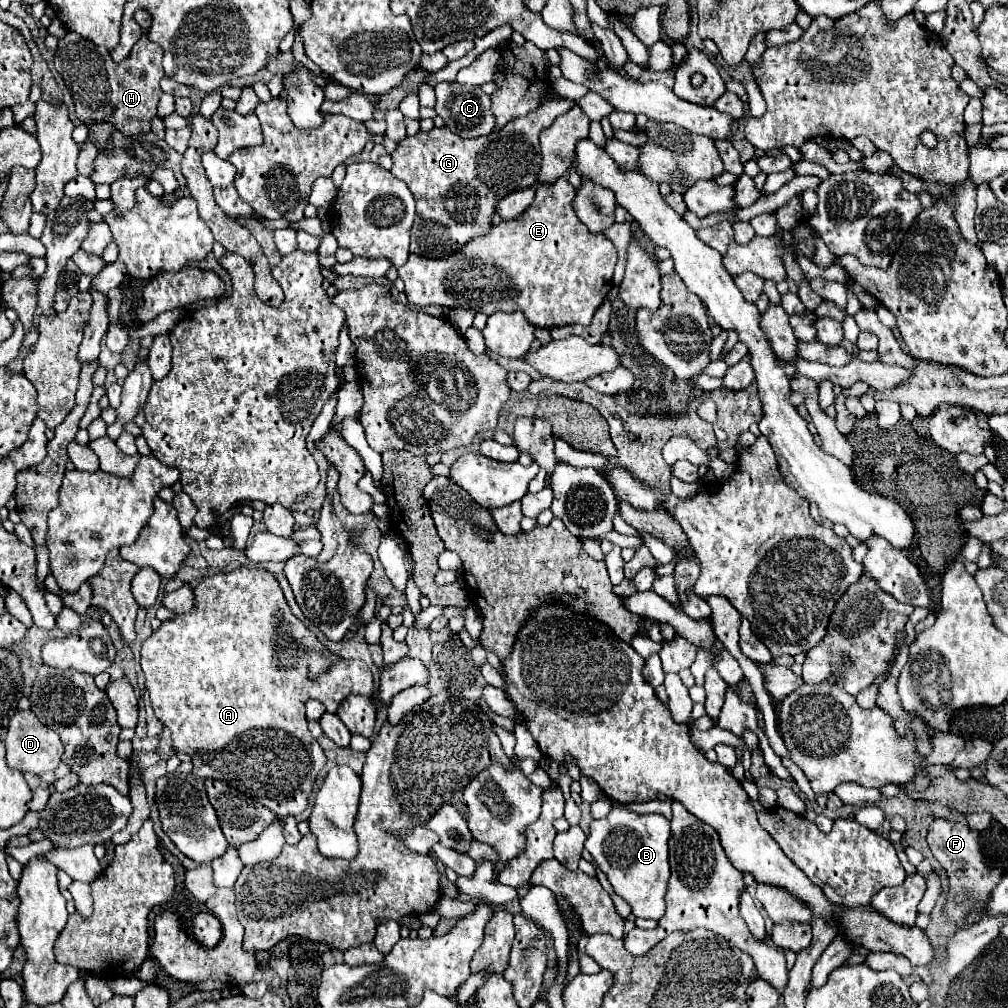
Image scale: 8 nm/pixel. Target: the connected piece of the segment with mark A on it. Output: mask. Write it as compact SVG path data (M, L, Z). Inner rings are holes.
M238 567L232 573L226 575L214 575L214 577L206 577L204 581L198 583L198 587L194 589L194 611L186 613L186 615L176 615L174 621L166 621L162 623L162 629L158 629L156 633L152 633L150 639L146 639L146 643L142 645L142 671L146 675L146 685L148 685L148 695L150 695L150 703L154 709L154 715L158 717L158 721L168 727L172 731L172 739L174 739L174 747L178 753L188 753L192 757L194 769L192 773L198 775L200 779L218 779L228 783L230 787L250 795L252 799L258 799L258 803L262 803L264 807L272 809L278 817L288 817L288 815L300 815L306 807L308 807L308 797L312 793L312 785L314 779L318 775L318 771L326 765L326 755L320 747L316 747L314 737L310 735L308 727L306 727L306 701L308 699L318 699L326 705L326 709L336 709L338 703L342 703L342 699L346 699L348 695L356 693L356 695L374 695L374 685L372 685L372 673L370 669L362 663L362 661L350 661L350 659L342 659L340 663L332 665L326 673L322 673L318 679L308 679L308 669L306 669L306 659L300 657L302 651L306 647L318 649L318 651L328 651L328 647L310 631L306 629L306 625L302 621L298 621L284 595L282 589L278 585L278 581L274 579L272 573L264 571L264 569L248 569L248 567Z

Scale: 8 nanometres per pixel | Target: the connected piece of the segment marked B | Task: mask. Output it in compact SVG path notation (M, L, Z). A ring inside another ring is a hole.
M614 807L608 817L590 823L584 847L590 851L598 869L606 873L614 893L632 907L634 917L658 921L664 915L664 895L670 877L668 837L670 821L660 813L638 815L634 811Z

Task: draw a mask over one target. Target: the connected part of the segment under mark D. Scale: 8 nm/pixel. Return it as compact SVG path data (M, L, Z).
M18 711L10 725L8 725L8 735L4 739L6 745L6 763L12 769L18 769L22 773L44 773L44 771L54 771L60 765L60 757L64 753L62 741L56 731L46 727L36 719L32 711Z

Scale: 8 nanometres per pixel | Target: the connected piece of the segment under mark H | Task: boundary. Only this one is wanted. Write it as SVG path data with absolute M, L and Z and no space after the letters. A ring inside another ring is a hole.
M68 31L66 37L60 39L54 53L54 67L70 89L76 117L82 123L108 121L116 125L124 135L140 135L150 131L150 121L156 117L158 99L162 95L160 79L164 77L164 69L162 47L150 43L148 37L142 37L132 47L128 59L124 59L122 63L114 63L106 47L98 47L78 33Z

